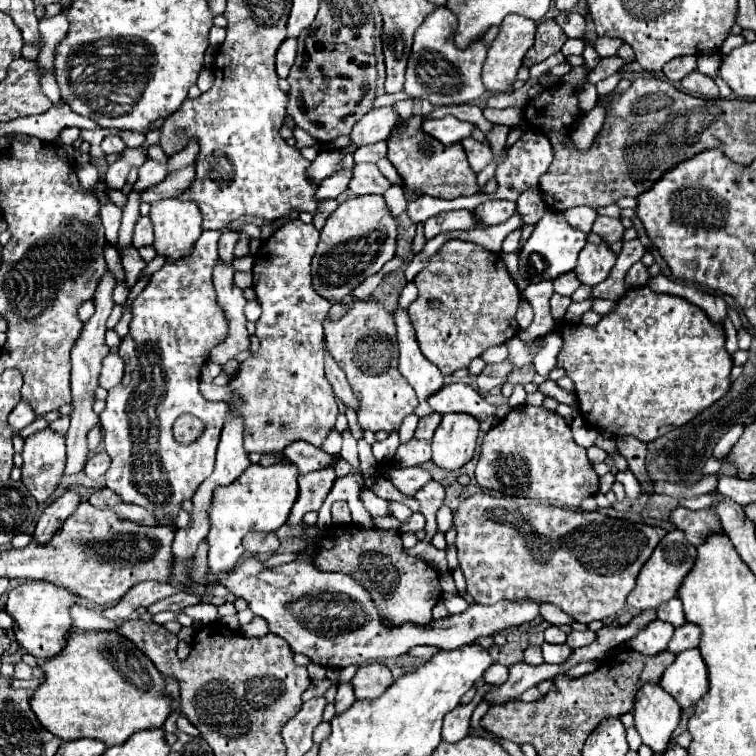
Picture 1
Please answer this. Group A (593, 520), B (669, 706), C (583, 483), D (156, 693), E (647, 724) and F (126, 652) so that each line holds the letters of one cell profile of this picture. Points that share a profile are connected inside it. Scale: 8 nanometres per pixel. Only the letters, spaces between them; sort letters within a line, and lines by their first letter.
A
B E
C
D F

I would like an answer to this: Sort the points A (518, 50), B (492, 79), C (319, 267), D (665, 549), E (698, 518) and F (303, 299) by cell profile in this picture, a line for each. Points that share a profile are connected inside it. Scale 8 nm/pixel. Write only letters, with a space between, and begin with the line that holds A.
A B
C
D
E
F

